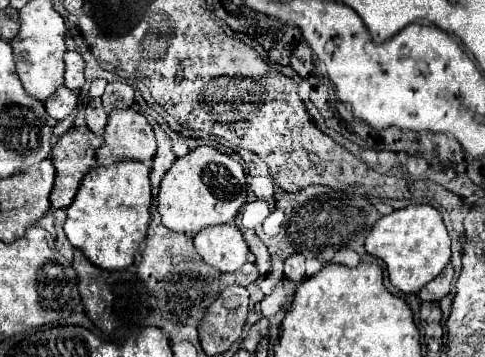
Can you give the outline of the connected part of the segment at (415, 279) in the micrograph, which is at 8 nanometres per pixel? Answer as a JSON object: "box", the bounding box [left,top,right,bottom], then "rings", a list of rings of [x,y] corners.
{"box":[365,205,451,293],"rings":[[[407,205],[381,217],[365,239],[369,255],[383,259],[389,271],[389,281],[403,293],[417,293],[421,285],[433,281],[451,259],[451,239],[441,219],[441,213],[431,205]]]}

